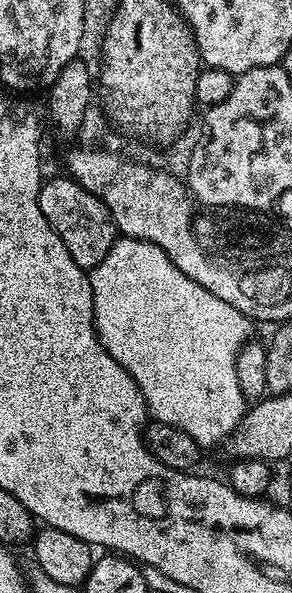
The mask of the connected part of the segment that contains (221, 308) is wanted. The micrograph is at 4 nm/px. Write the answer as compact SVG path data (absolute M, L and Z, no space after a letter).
M118 238L114 240L107 258L103 258L101 264L96 264L88 273L89 285L93 291L93 322L97 329L97 337L101 344L135 378L141 393L145 398L145 407L148 415L158 424L173 424L179 430L191 434L195 442L201 445L202 449L209 450L212 444L228 441L232 432L237 429L239 422L245 417L247 411L247 397L239 384L239 378L235 374L235 362L241 348L250 339L249 327L251 321L244 316L235 306L223 302L223 298L215 298L211 290L207 290L189 277L188 272L179 270L179 266L157 244L152 244L149 240L130 240L128 238Z

